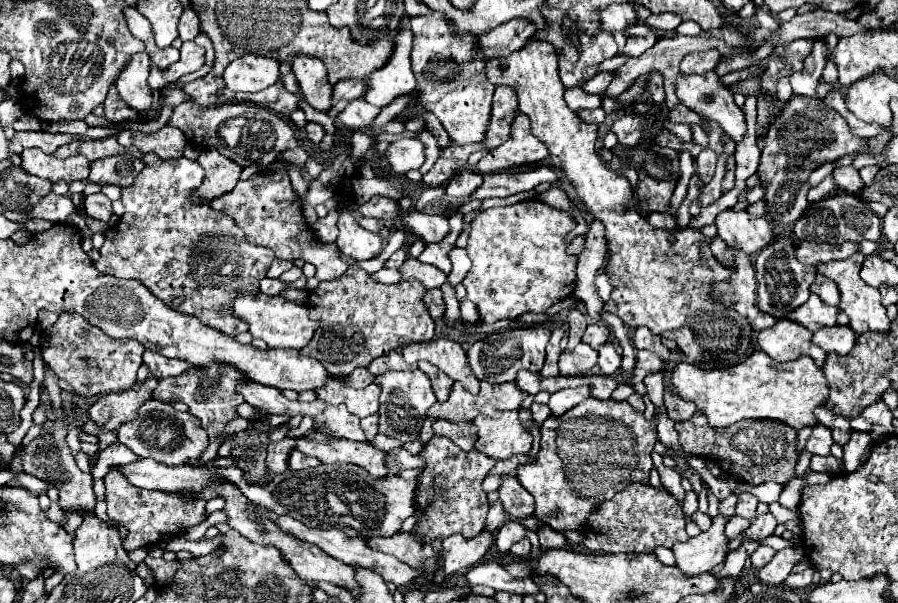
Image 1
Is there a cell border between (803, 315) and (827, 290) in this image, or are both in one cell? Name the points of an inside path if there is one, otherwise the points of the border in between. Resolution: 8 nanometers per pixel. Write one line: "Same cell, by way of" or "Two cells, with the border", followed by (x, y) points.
Two cells, with the border (811, 292), (814, 292), (815, 295), (820, 296), (820, 298), (826, 304), (829, 304), (830, 306), (839, 307)

